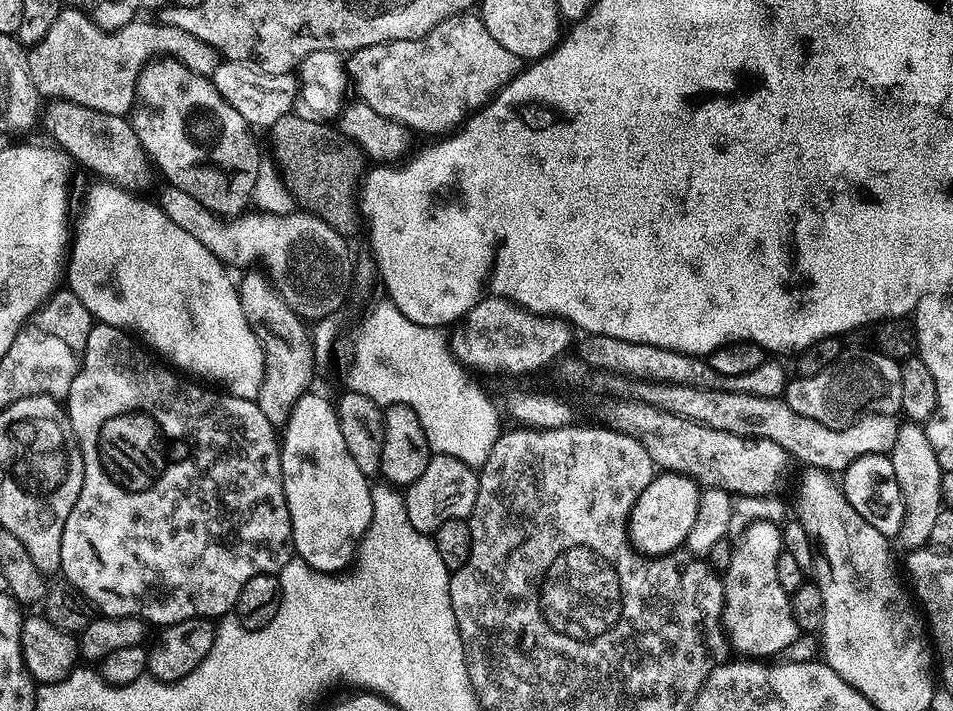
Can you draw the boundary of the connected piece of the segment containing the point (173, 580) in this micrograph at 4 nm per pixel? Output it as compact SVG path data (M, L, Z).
M93 323L90 338L86 338L80 369L66 397L66 411L84 459L84 481L82 494L78 494L78 502L74 502L70 518L66 518L66 530L62 530L60 572L63 579L78 589L101 616L138 616L152 626L177 624L199 616L224 618L235 609L238 594L242 594L242 586L246 586L250 578L283 573L286 562L294 556L290 510L286 506L282 486L278 432L254 400L229 396L223 390L213 390L177 374L163 363L155 362L160 363L124 329Z

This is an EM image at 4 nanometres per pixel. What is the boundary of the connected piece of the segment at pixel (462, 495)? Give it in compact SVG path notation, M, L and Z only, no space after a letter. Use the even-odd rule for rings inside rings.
M433 455L422 474L412 484L407 485L403 493L406 514L410 514L410 523L414 530L434 534L438 526L442 526L442 522L468 520L478 498L479 485L477 469L453 456Z

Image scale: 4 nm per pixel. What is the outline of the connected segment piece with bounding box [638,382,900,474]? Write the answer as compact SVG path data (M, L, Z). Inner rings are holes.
M647 382L639 385L639 397L648 404L654 404L667 412L674 412L687 420L693 420L699 424L710 426L714 430L726 430L730 434L747 436L749 438L766 438L770 442L778 442L782 450L788 453L793 461L801 460L801 465L812 468L820 468L829 474L843 473L845 468L863 456L882 456L891 453L894 446L894 438L898 438L900 424L896 416L886 414L874 414L863 416L845 428L831 428L822 426L822 422L814 422L814 418L806 418L790 406L779 396L766 397L754 394L740 394L738 392L723 392L722 390L698 390L694 386L674 386L673 384L650 384Z

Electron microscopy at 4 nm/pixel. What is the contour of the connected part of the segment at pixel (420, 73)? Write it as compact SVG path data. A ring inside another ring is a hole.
M461 14L438 22L438 26L434 26L434 30L430 30L422 38L395 40L359 48L347 57L346 67L354 92L356 88L355 95L364 100L366 106L378 110L378 114L406 125L416 134L448 134L459 129L479 108L486 107L522 71L522 61L520 57L510 54L510 50L506 50L502 42L497 42L491 36L479 15Z

